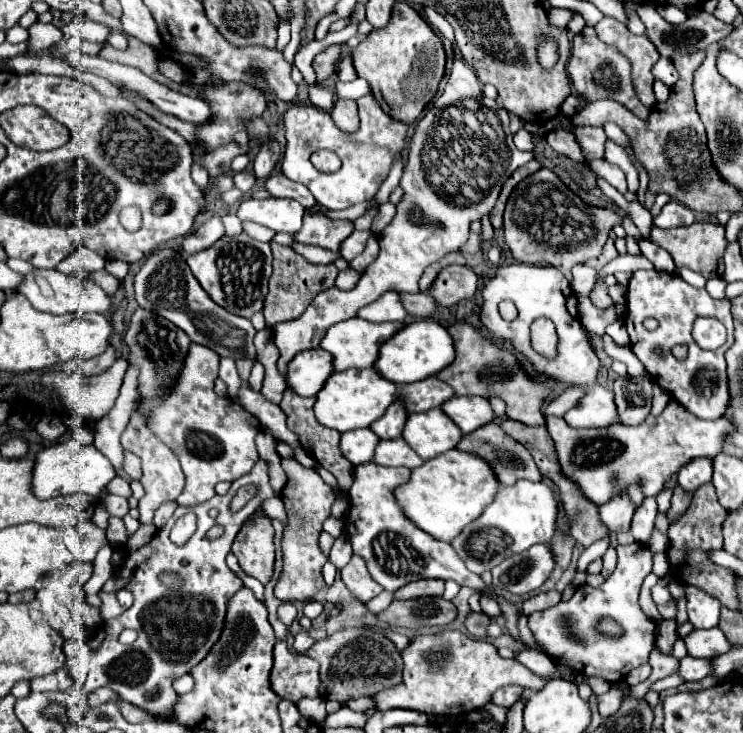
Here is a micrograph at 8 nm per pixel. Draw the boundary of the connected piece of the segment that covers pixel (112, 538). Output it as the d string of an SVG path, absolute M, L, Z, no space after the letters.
M110 517L110 527L106 529L106 535L110 545L126 545L128 541L128 531L120 517Z

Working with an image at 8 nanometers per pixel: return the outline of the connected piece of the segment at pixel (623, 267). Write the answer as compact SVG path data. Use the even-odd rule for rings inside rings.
M642 254L632 257L619 256L598 271L596 282L603 281L607 275L614 274L617 271L634 273L638 269L654 269L654 265Z

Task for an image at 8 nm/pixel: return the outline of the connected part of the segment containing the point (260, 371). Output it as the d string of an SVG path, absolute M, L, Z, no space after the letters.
M256 361L252 367L252 373L250 373L250 379L248 379L250 385L254 387L254 391L258 391L262 387L262 379L264 379L264 367L260 365L260 361Z

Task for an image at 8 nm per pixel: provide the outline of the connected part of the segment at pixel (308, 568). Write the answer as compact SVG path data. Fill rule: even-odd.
M282 459L282 467L288 475L288 483L282 489L282 501L286 507L288 523L284 525L282 535L282 575L274 587L274 595L282 601L312 601L320 589L326 587L322 576L322 568L326 557L318 547L318 537L322 533L322 525L326 517L330 517L330 507L334 503L332 487L326 485L316 469L302 467L296 459Z

